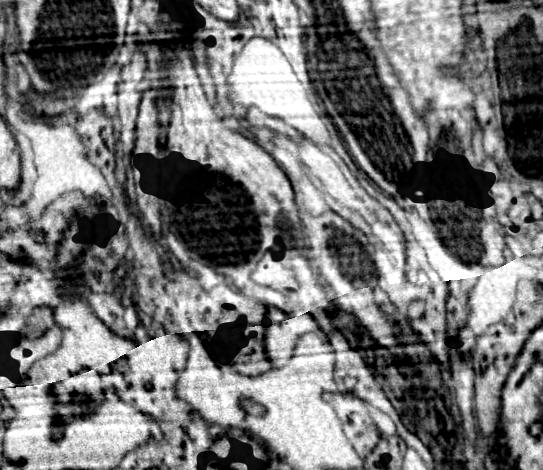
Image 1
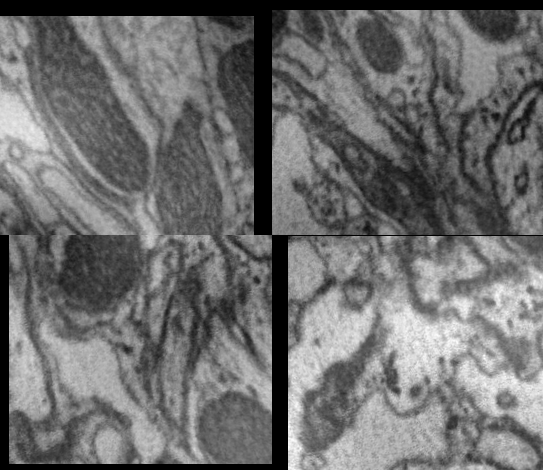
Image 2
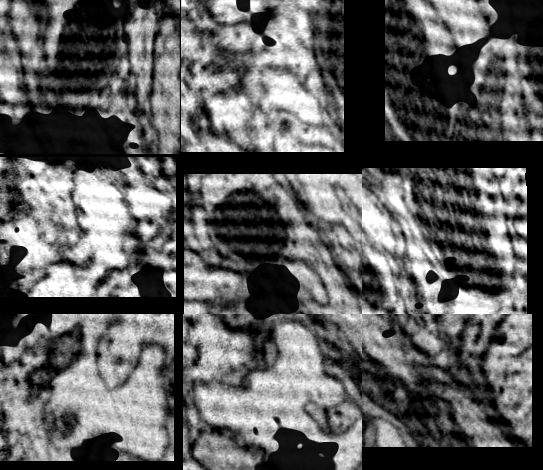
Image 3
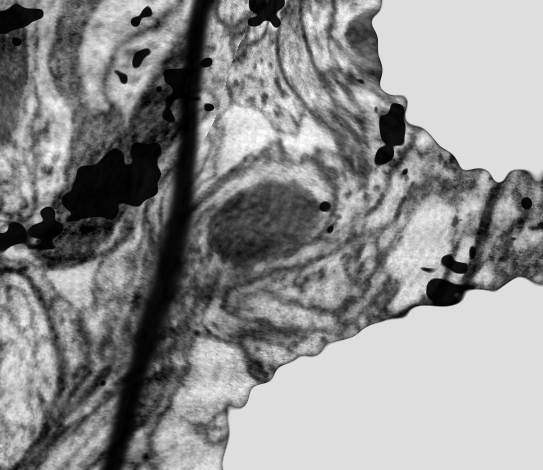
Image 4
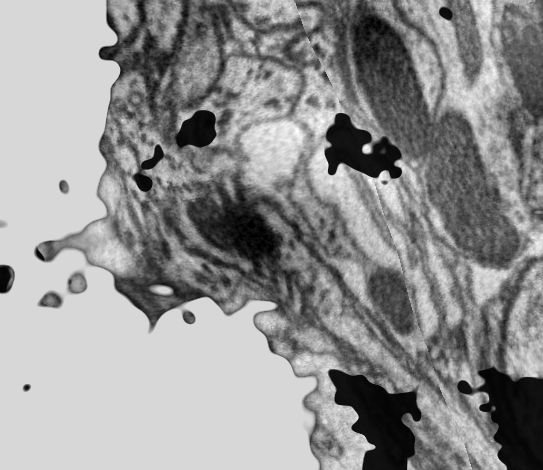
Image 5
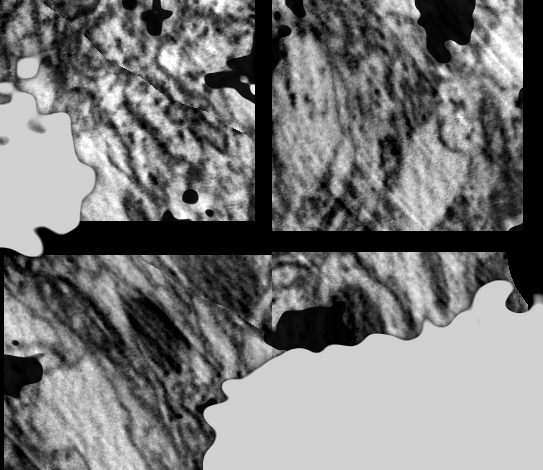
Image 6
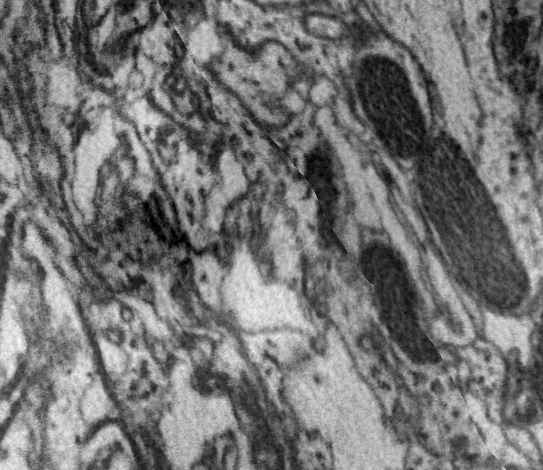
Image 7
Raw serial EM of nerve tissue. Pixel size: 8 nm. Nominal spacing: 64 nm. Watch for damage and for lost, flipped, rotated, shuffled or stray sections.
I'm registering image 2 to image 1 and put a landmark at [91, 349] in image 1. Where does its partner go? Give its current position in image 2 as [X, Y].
[397, 340]

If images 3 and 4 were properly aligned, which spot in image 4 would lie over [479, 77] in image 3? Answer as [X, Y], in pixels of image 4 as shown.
[88, 79]

